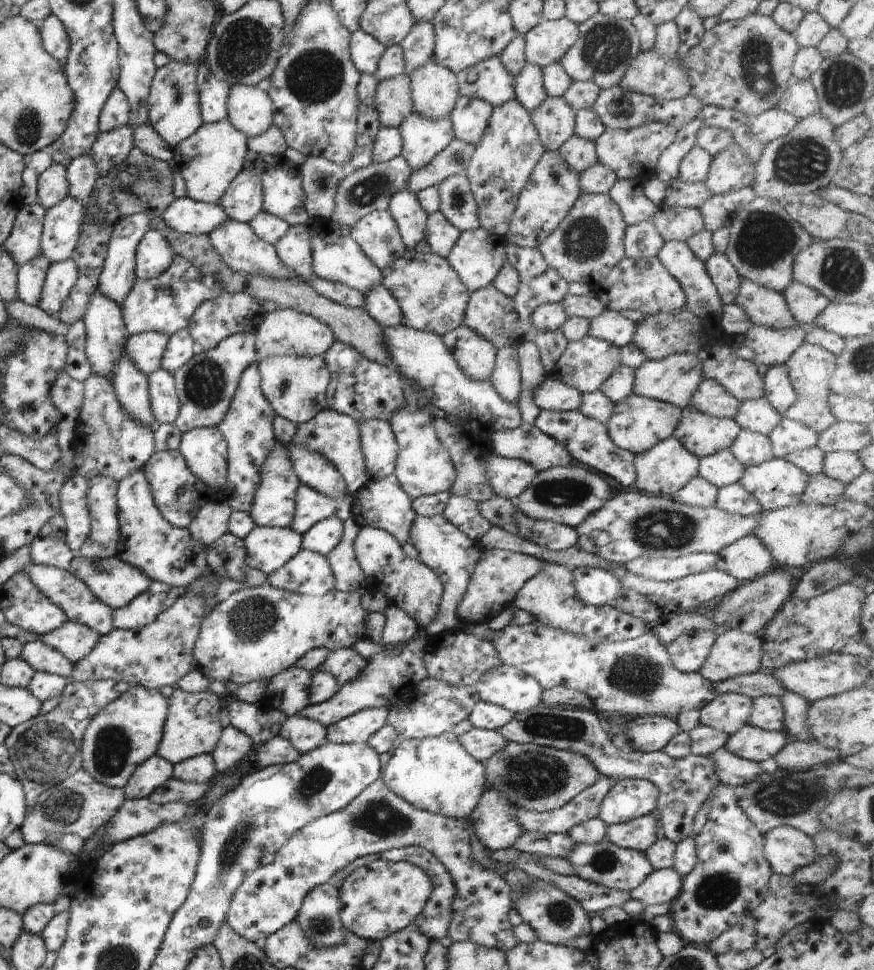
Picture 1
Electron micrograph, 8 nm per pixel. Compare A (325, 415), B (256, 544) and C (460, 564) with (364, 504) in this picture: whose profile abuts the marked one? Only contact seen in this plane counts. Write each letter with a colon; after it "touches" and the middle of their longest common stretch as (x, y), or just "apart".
A: touches (358, 488)
B: apart
C: touches (410, 527)

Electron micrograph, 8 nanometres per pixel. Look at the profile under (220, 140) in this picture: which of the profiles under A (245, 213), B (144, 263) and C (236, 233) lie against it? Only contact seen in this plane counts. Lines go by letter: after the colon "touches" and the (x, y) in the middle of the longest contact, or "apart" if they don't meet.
A: touches (228, 185)
B: apart
C: apart

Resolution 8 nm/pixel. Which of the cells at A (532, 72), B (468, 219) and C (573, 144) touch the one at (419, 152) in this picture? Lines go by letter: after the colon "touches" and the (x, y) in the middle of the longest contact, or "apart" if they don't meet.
A: apart
B: apart
C: apart

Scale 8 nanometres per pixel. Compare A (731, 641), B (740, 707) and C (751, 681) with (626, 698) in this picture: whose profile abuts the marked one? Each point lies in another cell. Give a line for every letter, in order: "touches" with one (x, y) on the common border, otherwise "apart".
A: touches (703, 677)
B: touches (708, 701)
C: touches (714, 689)

